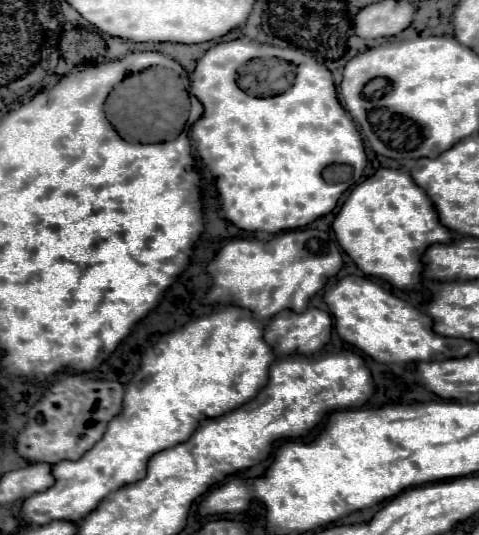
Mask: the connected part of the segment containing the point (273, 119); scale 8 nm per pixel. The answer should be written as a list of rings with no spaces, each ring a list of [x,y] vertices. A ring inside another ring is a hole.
[[[231,40],[209,48],[199,60],[191,74],[191,94],[203,104],[203,116],[191,126],[189,132],[193,146],[197,148],[201,160],[215,178],[215,188],[219,192],[219,204],[229,222],[247,232],[269,232],[277,234],[283,230],[295,230],[311,224],[313,220],[325,216],[335,208],[341,194],[351,186],[351,182],[327,184],[321,176],[323,168],[329,164],[349,164],[355,170],[355,180],[365,168],[365,148],[363,140],[351,120],[351,116],[341,108],[335,92],[331,72],[313,60],[313,56],[295,50],[279,50],[279,58],[297,64],[295,84],[281,96],[271,98],[251,98],[237,84],[237,68],[251,60],[263,58],[265,48],[259,42]]]

